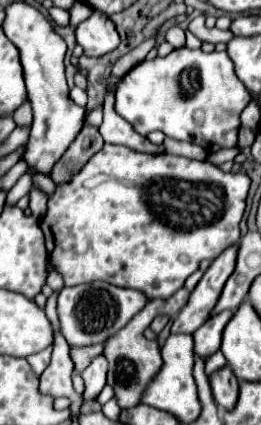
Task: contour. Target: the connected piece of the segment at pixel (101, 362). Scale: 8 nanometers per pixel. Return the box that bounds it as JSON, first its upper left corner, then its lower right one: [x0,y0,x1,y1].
[82,355,108,399]

